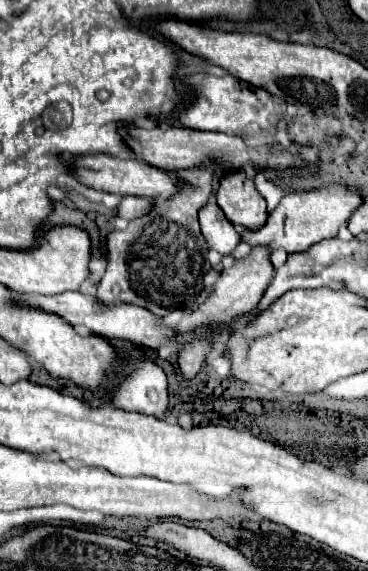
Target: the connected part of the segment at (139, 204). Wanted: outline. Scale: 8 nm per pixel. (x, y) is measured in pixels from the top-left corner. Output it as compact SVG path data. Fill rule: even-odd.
M122 197L120 205L116 207L116 215L126 219L126 221L132 221L132 219L138 219L138 217L146 215L150 207L152 207L150 199L144 199L144 197Z

